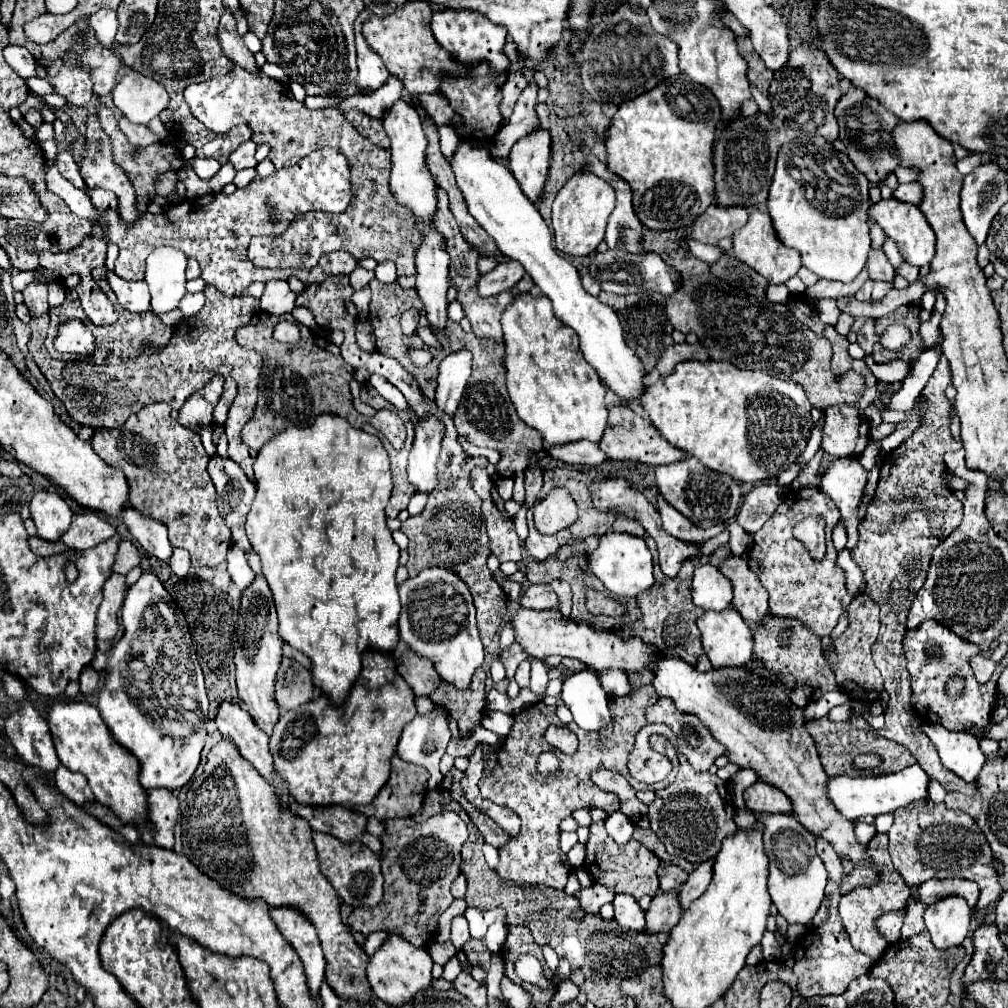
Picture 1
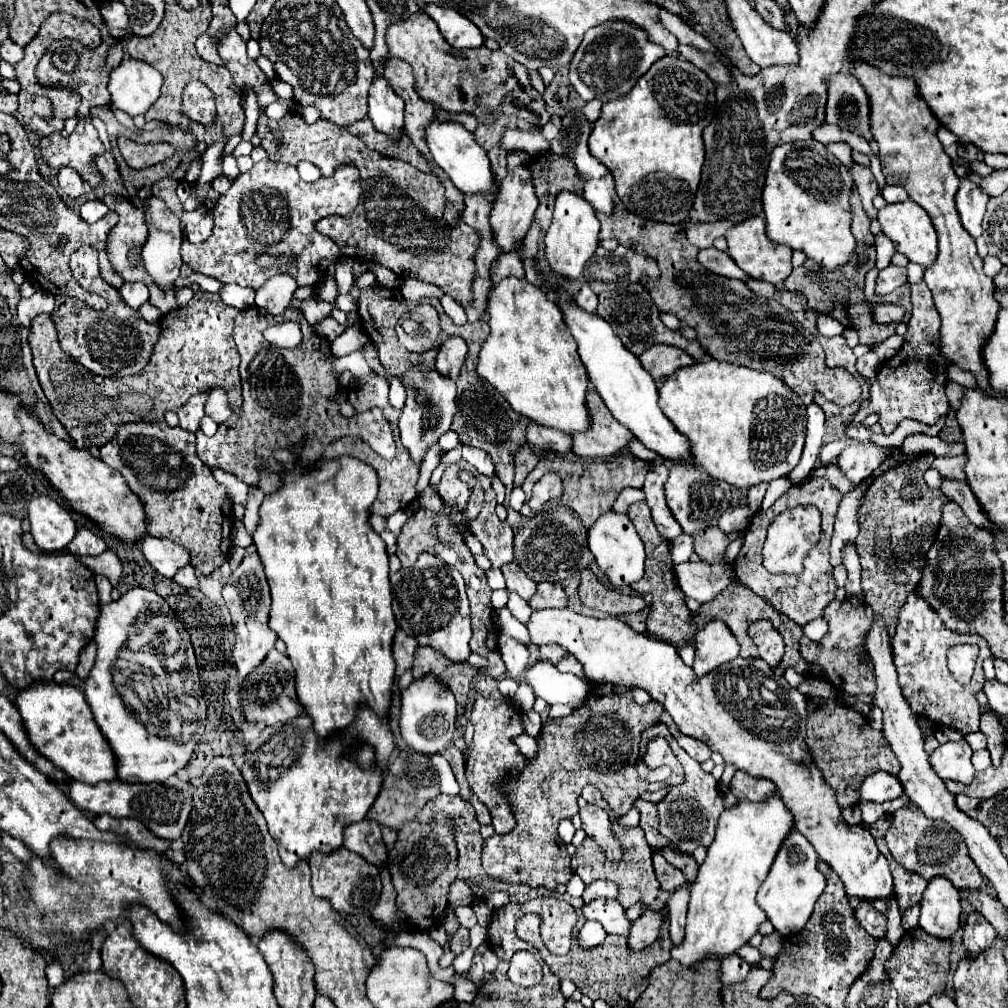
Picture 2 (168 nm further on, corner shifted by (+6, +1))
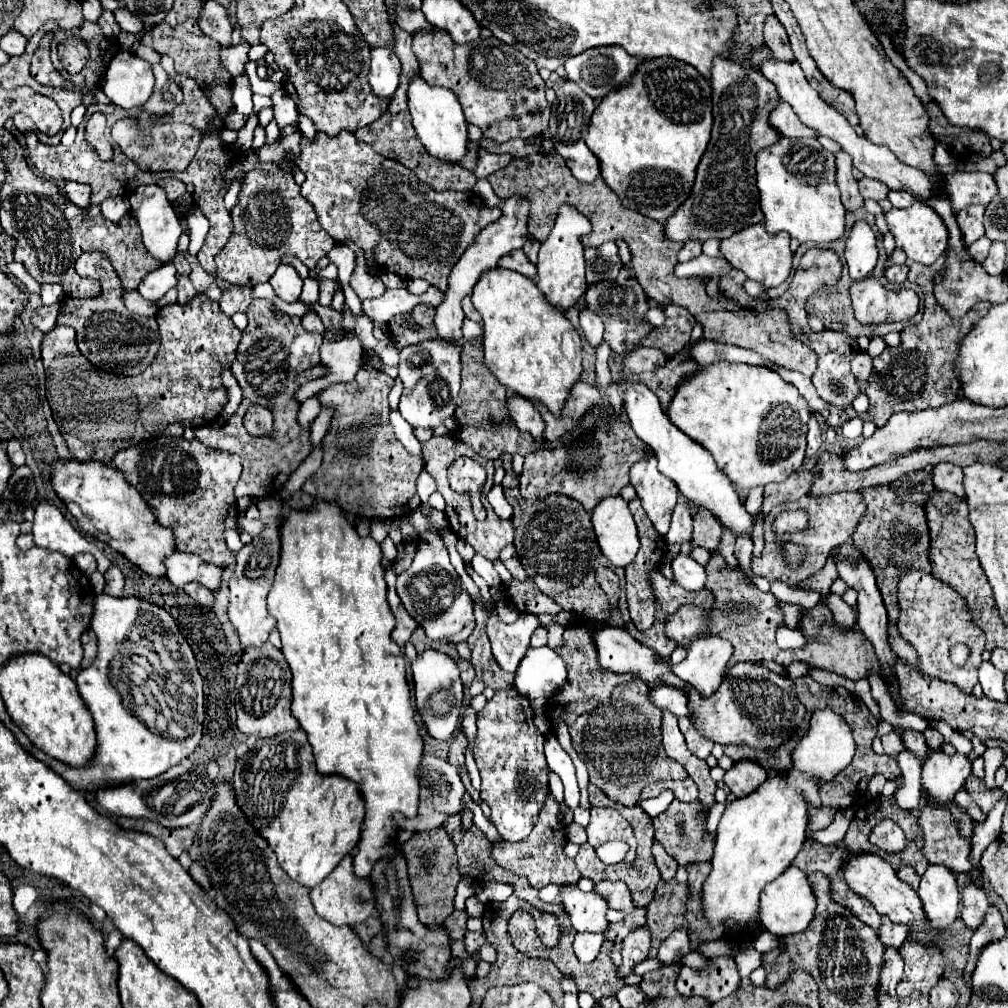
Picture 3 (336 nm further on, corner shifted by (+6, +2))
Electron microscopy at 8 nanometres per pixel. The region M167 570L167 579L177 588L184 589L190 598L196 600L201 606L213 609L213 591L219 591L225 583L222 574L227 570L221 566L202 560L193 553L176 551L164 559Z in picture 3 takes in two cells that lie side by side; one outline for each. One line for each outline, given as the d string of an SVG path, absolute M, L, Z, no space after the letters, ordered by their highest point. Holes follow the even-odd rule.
M176 551L168 559L164 559L164 566L167 579L177 588L183 589L188 583L197 582L210 591L219 591L225 583L225 576L222 580L222 574L226 574L227 570L206 562L193 553Z
M197 582L188 583L183 589L190 595L190 598L196 600L201 606L213 609L215 599L213 591L208 590L205 586L201 586L201 584L197 584Z

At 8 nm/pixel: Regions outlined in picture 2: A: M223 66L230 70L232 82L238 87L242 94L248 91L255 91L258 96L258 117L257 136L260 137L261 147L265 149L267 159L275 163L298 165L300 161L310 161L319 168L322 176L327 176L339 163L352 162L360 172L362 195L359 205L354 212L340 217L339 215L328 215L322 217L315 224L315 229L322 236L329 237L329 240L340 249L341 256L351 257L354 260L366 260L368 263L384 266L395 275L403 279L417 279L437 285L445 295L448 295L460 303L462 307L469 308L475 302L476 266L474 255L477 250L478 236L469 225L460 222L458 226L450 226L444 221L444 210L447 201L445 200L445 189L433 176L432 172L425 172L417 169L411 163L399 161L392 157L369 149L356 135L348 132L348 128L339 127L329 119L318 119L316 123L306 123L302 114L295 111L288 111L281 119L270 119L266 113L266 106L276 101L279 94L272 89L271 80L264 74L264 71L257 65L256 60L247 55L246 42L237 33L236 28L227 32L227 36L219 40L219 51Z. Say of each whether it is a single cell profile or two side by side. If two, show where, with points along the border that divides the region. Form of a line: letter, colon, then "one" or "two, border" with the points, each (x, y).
A: one

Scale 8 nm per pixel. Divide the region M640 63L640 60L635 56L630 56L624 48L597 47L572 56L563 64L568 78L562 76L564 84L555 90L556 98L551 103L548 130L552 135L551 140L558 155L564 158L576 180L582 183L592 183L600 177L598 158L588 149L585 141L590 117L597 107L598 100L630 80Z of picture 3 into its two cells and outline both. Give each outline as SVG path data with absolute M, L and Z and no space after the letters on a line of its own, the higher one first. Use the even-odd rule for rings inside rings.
M597 47L589 48L576 56L572 56L563 64L566 68L567 77L586 92L593 99L601 99L609 92L617 90L619 86L630 80L636 72L636 67L641 61L635 56L630 56L624 48L620 47Z
M562 76L564 84L555 90L556 98L551 103L551 115L548 130L551 140L559 156L566 161L568 168L576 180L582 183L592 183L600 177L598 158L586 146L585 136L588 133L590 117L597 107L598 100L588 96L579 86L566 76Z

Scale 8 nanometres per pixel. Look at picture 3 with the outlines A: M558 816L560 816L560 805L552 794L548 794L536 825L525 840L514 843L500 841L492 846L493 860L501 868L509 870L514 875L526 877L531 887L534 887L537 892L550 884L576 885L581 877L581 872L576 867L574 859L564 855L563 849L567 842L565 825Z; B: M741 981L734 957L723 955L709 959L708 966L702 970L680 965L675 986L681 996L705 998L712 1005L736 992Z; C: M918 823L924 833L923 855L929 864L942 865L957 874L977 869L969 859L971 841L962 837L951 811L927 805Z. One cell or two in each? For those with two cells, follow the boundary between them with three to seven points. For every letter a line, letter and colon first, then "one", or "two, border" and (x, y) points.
A: one
B: one
C: one

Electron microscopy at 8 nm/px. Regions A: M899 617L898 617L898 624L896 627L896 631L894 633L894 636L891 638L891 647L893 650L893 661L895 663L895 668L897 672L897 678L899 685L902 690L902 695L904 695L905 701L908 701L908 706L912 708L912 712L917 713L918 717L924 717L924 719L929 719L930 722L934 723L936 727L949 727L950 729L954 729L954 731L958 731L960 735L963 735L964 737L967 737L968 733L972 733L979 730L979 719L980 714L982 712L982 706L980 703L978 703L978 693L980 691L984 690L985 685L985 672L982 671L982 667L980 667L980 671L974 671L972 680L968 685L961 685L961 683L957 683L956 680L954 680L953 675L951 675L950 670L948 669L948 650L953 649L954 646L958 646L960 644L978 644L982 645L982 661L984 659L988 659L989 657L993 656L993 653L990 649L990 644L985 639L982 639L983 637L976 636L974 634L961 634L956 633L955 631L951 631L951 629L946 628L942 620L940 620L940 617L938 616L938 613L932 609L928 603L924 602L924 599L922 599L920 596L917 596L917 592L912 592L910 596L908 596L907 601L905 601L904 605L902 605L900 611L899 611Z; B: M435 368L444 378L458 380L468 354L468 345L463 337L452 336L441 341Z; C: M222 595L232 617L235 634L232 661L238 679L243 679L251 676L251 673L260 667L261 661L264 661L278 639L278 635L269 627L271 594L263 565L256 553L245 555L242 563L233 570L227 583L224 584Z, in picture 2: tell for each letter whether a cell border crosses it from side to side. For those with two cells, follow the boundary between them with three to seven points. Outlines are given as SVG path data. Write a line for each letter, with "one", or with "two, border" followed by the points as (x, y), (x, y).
A: one
B: one
C: one

